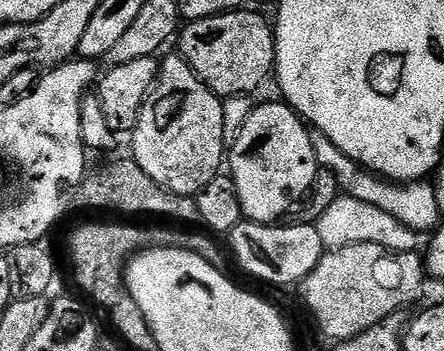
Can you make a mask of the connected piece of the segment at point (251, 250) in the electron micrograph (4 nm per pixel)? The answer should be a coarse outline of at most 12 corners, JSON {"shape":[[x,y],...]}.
{"shape":[[243,221],[229,250],[250,275],[301,284],[322,260],[313,222]]}

